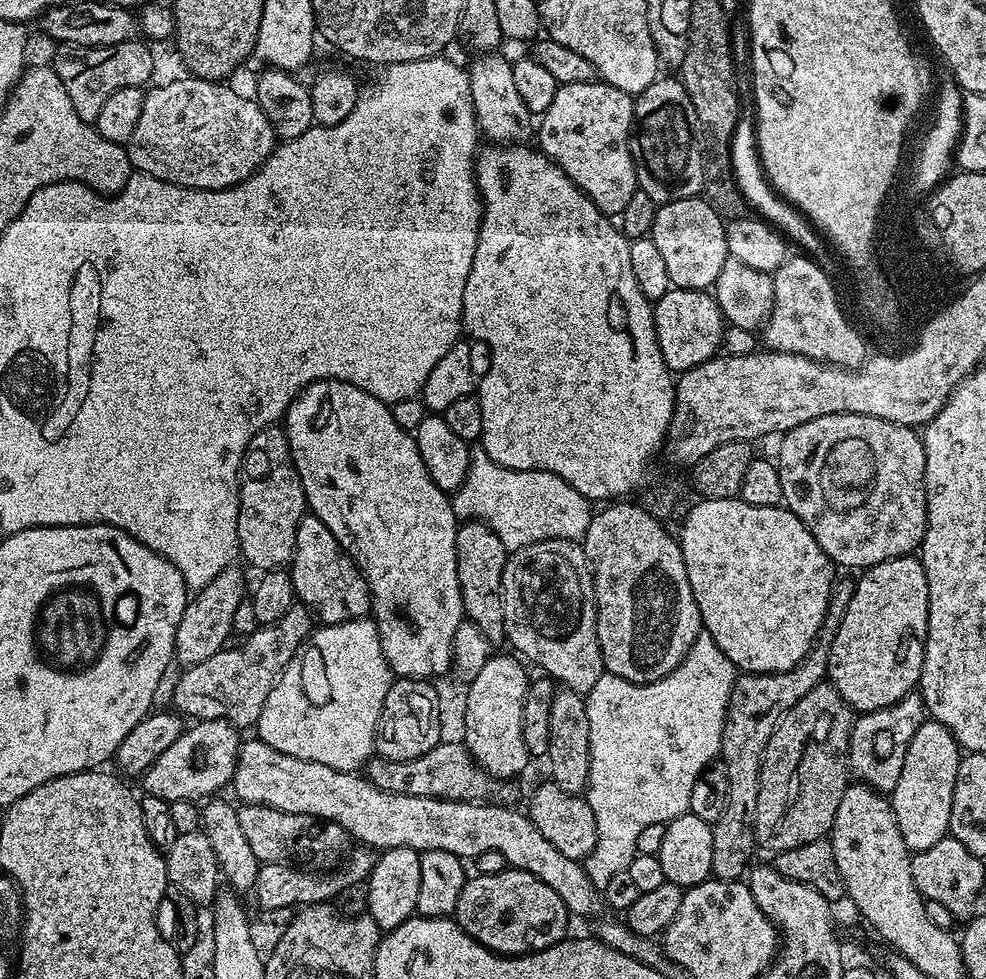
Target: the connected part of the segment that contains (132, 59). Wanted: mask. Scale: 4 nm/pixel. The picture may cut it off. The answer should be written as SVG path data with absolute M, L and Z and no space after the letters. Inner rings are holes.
M137 38L118 42L114 46L102 46L101 48L81 48L72 50L69 56L64 56L54 64L58 78L62 86L66 86L66 94L70 94L70 102L74 102L74 110L78 110L78 118L94 122L98 118L98 110L102 110L102 105L106 103L106 98L114 94L114 90L123 88L144 88L149 83L152 71L156 68L156 60L152 57L152 52L147 48L149 45L143 39Z

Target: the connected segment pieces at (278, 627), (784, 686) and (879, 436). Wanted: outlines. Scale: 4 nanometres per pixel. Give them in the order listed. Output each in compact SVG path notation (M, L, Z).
M293 599L290 610L286 610L276 623L247 633L245 640L248 641L241 648L229 647L227 651L221 650L206 658L206 662L185 667L172 692L171 707L185 717L192 716L194 720L227 720L238 730L255 727L262 706L266 706L266 698L270 698L270 690L284 673L284 667L312 635L312 620L314 616L308 607L302 601Z
M816 646L802 663L788 672L777 672L770 676L744 674L732 685L728 719L724 722L719 754L719 759L726 766L726 775L730 777L730 794L728 804L712 825L714 834L712 876L715 879L736 882L749 871L753 863L752 851L755 850L756 843L758 844L756 807L764 747L770 734L774 734L777 722L802 698L806 698L806 694L810 694L810 690L814 690L816 684L825 679L827 662L827 651L823 647L820 649L820 646Z
M834 413L826 414L822 418L814 418L797 428L789 428L783 433L780 444L780 460L778 467L782 478L783 507L789 508L808 529L810 534L822 546L822 550L832 561L833 565L844 568L860 568L867 570L876 564L887 560L893 560L899 556L915 553L924 541L924 532L928 529L928 499L926 498L926 486L924 475L926 474L926 454L924 453L924 441L918 435L915 427L895 424L892 421L884 421L874 416L864 416L862 413Z

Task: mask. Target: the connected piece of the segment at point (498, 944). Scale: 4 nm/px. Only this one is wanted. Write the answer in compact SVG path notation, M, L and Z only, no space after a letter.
M509 867L498 874L476 874L465 879L462 894L458 894L458 906L454 919L460 929L470 938L474 938L482 946L501 956L523 956L529 952L540 952L565 939L570 913L562 898L551 889L550 883L540 881L534 874L521 869Z

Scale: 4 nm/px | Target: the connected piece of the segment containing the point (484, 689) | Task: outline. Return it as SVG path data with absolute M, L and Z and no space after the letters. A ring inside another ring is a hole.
M508 656L489 657L482 670L469 681L464 708L462 743L489 777L497 776L500 780L518 775L530 761L522 734L522 710L530 692L530 679L522 668L523 663L516 660Z

